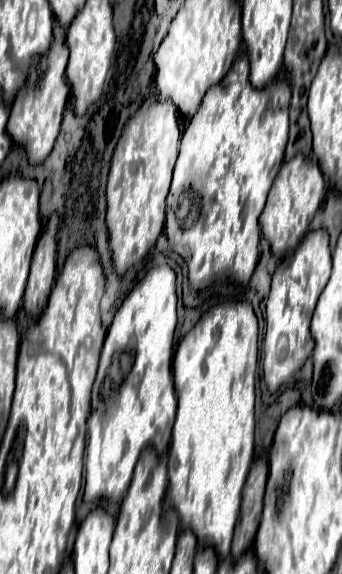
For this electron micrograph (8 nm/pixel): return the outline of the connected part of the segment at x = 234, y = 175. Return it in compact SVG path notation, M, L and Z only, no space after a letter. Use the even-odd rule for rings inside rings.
M240 54L222 84L216 84L208 92L208 98L190 120L186 132L182 134L180 156L166 199L164 232L172 250L188 264L190 288L196 292L206 290L222 276L238 284L246 284L250 280L260 256L258 216L284 160L290 104L288 80L278 78L272 86L256 90L248 80L248 70L248 58L246 54ZM184 190L194 190L202 196L200 216L188 230L180 226L176 216Z

